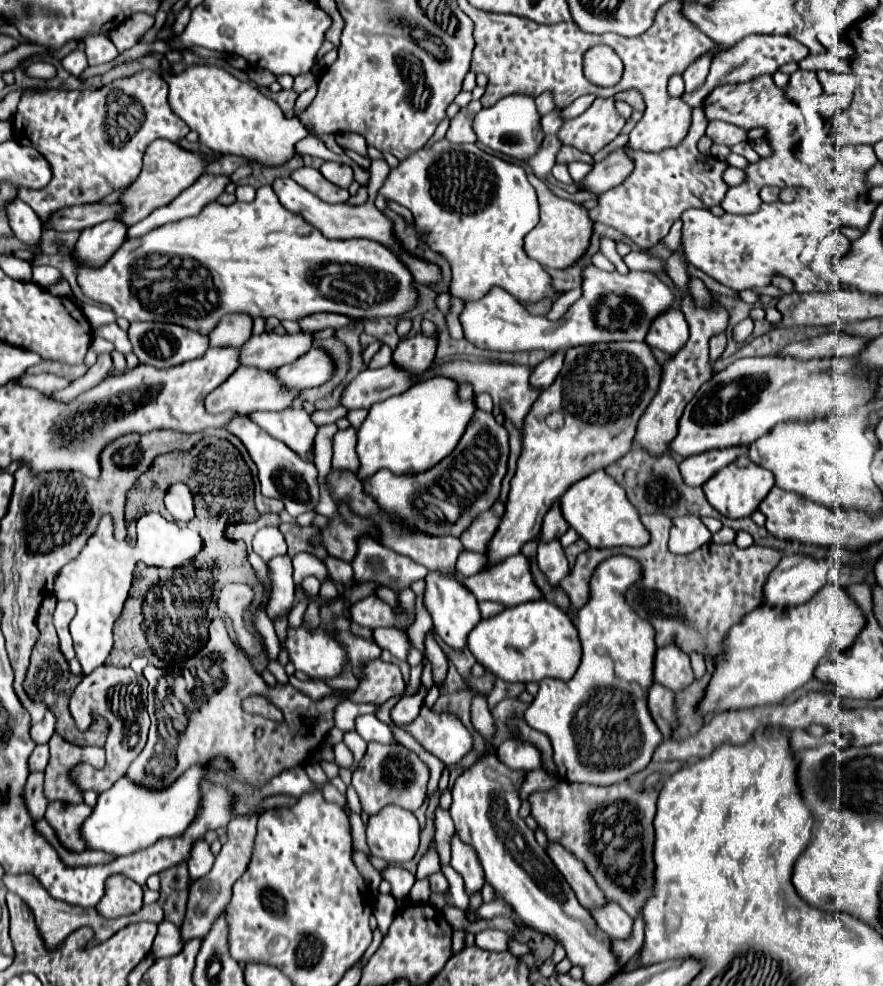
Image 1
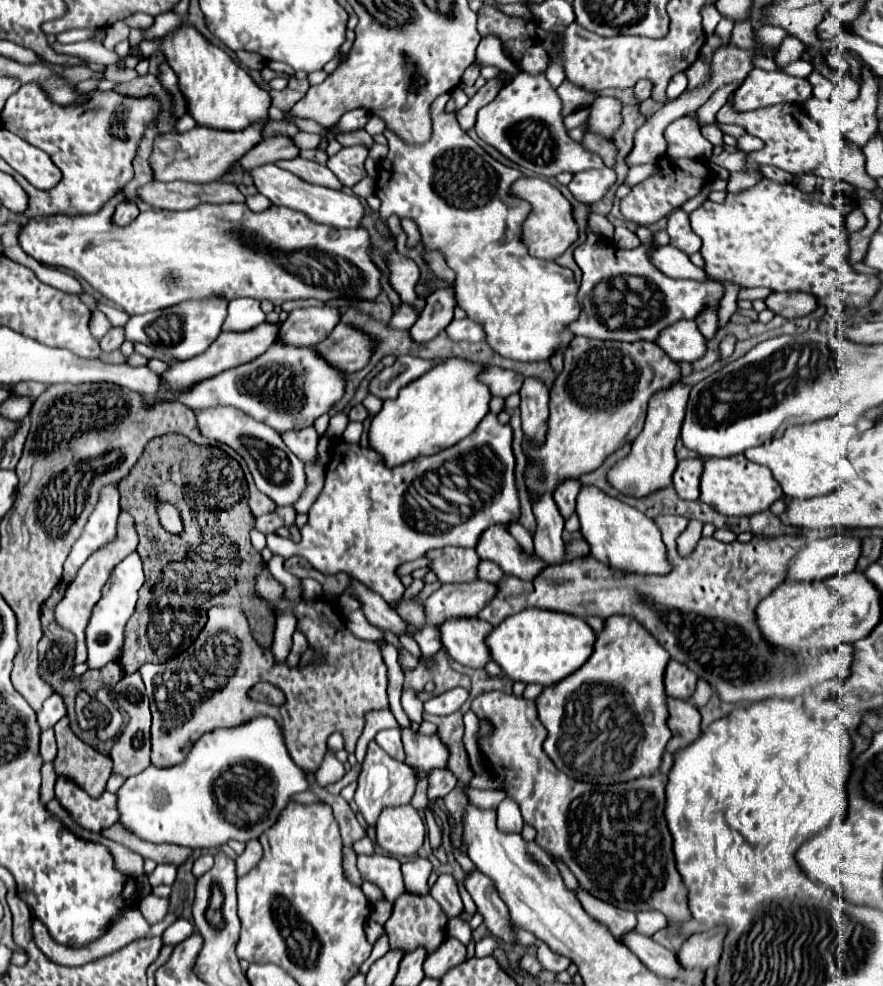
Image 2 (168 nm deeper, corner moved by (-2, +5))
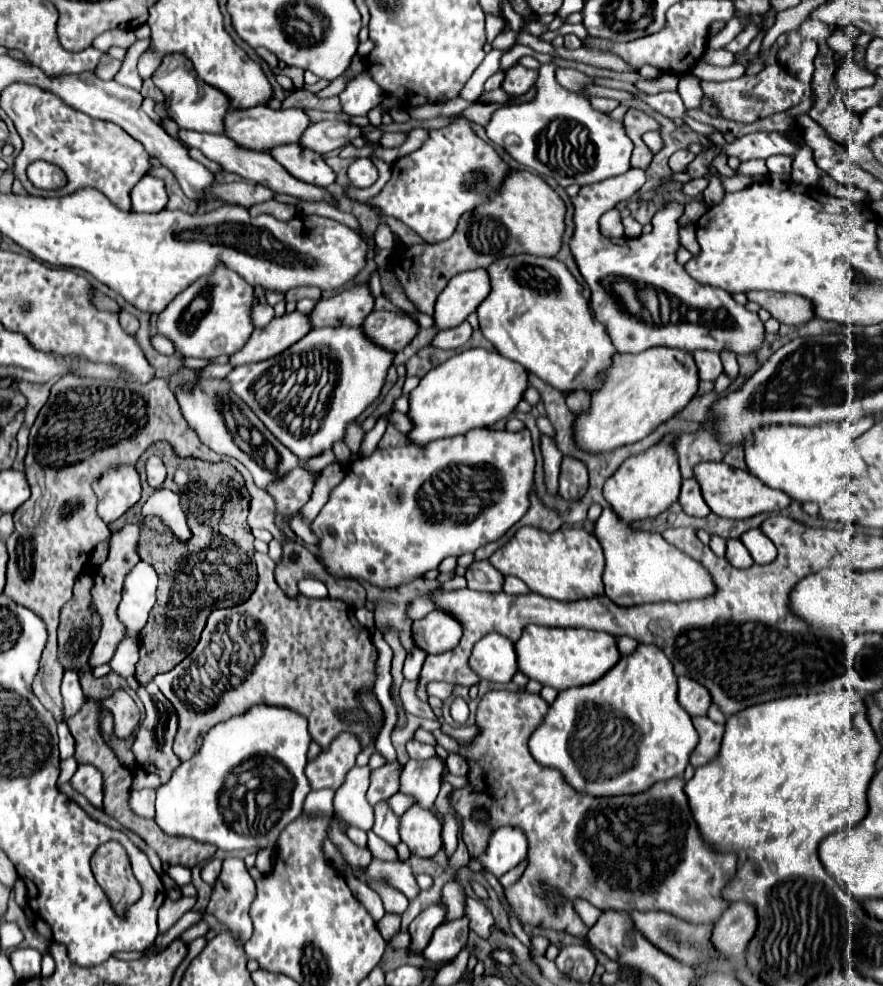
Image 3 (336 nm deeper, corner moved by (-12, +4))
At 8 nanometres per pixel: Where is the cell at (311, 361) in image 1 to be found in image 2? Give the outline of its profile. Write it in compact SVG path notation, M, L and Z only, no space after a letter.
M338 323L334 331L328 335L328 339L318 343L314 351L318 351L322 359L326 359L332 367L338 367L338 371L346 375L360 371L368 363L372 355L372 345L374 341L362 331Z

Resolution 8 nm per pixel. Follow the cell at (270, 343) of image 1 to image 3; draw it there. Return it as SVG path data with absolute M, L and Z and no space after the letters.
M368 284L346 288L332 298L322 298L312 310L314 328L356 324L360 326L374 310L374 296Z

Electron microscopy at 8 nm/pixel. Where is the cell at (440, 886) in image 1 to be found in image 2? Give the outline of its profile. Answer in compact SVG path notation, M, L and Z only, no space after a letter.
M440 875L438 881L434 883L434 887L430 889L430 895L442 905L442 909L448 917L456 917L464 909L462 899L458 895L456 881L452 875Z

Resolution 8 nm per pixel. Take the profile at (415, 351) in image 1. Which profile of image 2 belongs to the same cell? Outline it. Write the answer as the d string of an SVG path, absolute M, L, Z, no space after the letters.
M438 289L426 297L426 307L422 309L418 321L410 329L410 337L416 343L432 341L440 331L444 331L452 321L456 299L452 289Z

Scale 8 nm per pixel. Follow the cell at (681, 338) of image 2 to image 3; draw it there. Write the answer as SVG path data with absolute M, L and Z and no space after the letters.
M696 350L692 352L694 354L694 360L698 364L698 370L700 370L700 380L710 380L714 382L722 372L724 372L724 366L720 362L720 356L716 352L708 352L708 350Z

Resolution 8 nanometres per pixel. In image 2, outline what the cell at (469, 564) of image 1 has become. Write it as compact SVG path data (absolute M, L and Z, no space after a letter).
M480 561L480 565L478 565L478 577L484 579L484 581L490 581L490 583L498 583L504 577L504 573L502 573L502 569L496 563Z

